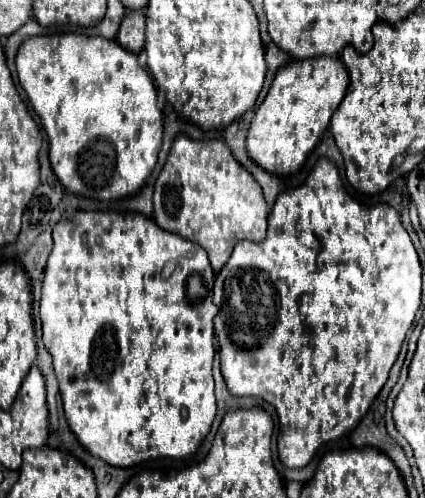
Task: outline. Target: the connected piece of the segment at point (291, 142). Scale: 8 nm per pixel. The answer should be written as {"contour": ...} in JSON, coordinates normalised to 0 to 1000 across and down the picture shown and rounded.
{"contour":[[[791,112],[687,120],[645,157],[621,205],[588,245],[579,301],[588,321],[649,353],[696,349],[739,301],[819,177],[819,145]]]}

